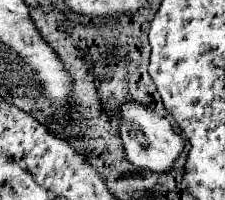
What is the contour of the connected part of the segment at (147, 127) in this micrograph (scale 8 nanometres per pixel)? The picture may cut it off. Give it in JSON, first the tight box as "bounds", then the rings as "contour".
{"bounds":[120,102,184,174],"contour":[[[126,102],[122,106],[122,122],[120,122],[120,138],[124,142],[126,148],[126,156],[128,160],[144,170],[162,174],[172,170],[176,158],[180,156],[182,148],[184,148],[184,140],[172,130],[170,122],[156,116],[154,112],[150,112],[148,106],[138,104],[138,102]]]}

